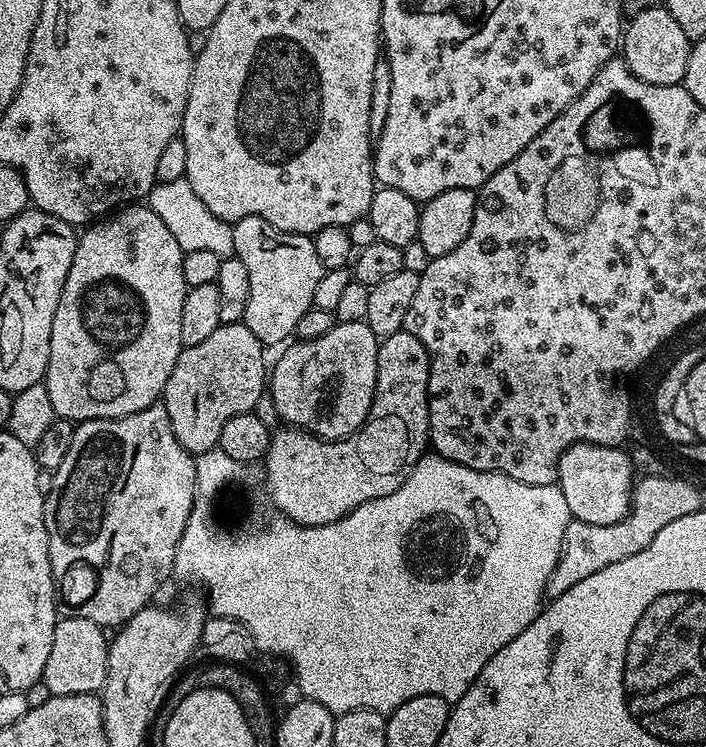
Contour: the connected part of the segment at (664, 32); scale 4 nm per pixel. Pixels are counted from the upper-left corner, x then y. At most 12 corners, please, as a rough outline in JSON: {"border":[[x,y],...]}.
{"border":[[663,6],[622,32],[622,59],[642,82],[680,84],[690,42]]}

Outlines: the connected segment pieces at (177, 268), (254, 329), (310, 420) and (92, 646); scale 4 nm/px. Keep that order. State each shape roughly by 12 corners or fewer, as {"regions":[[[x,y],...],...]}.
{"regions":[[[147,206],[79,233],[42,381],[59,419],[163,397],[184,253]],[[235,221],[242,322],[283,345],[326,271],[312,236]],[[363,320],[297,339],[270,368],[285,425],[355,436],[380,349]],[[57,619],[42,682],[52,696],[99,693],[109,637]]]}

